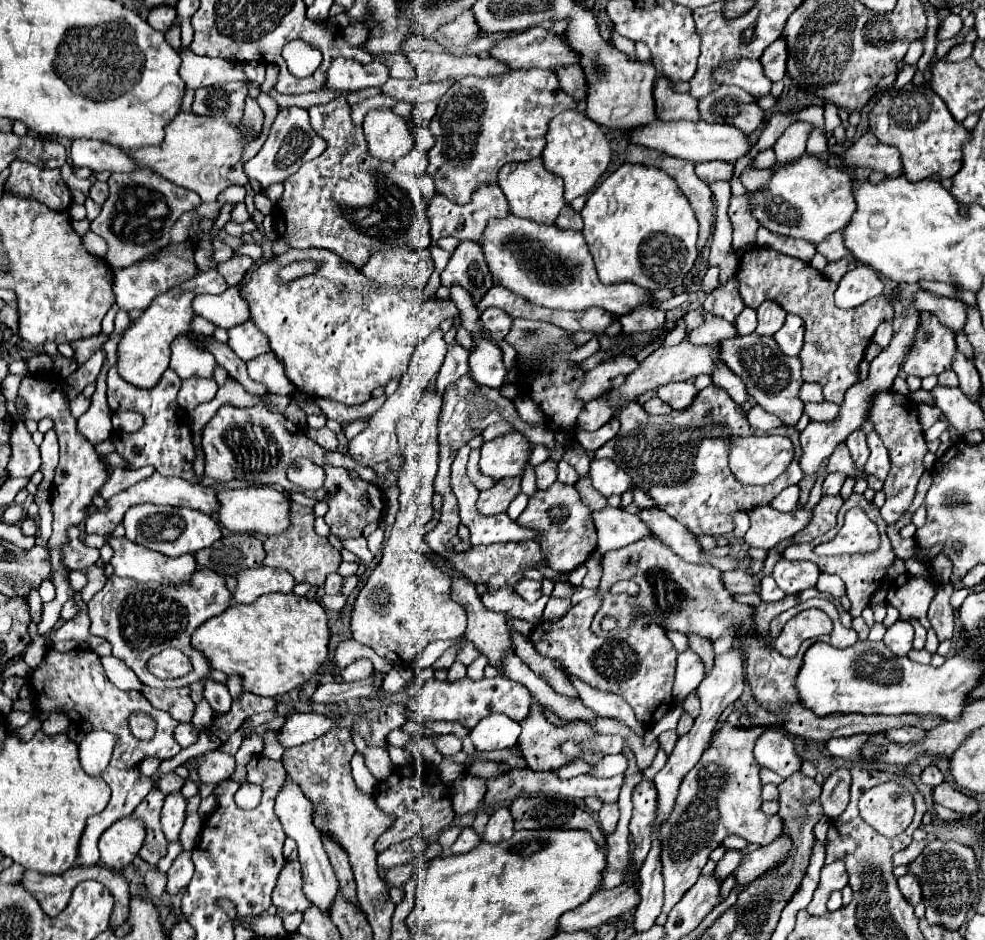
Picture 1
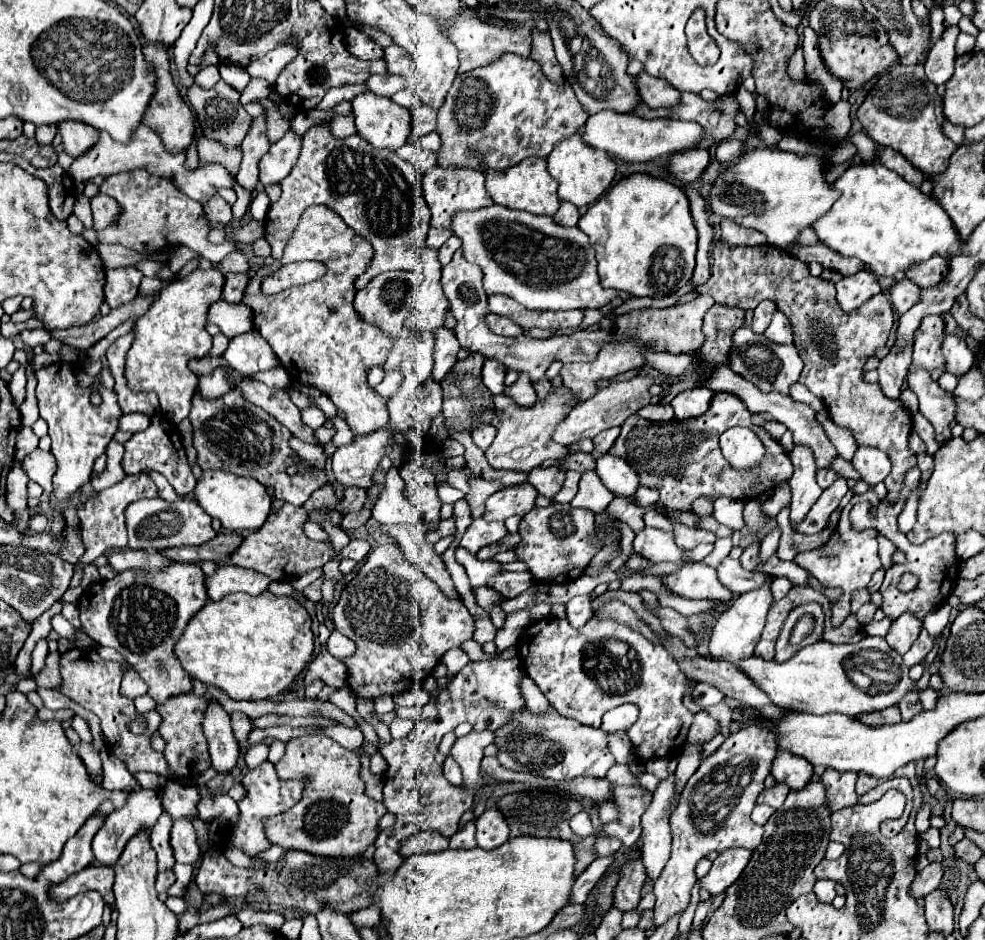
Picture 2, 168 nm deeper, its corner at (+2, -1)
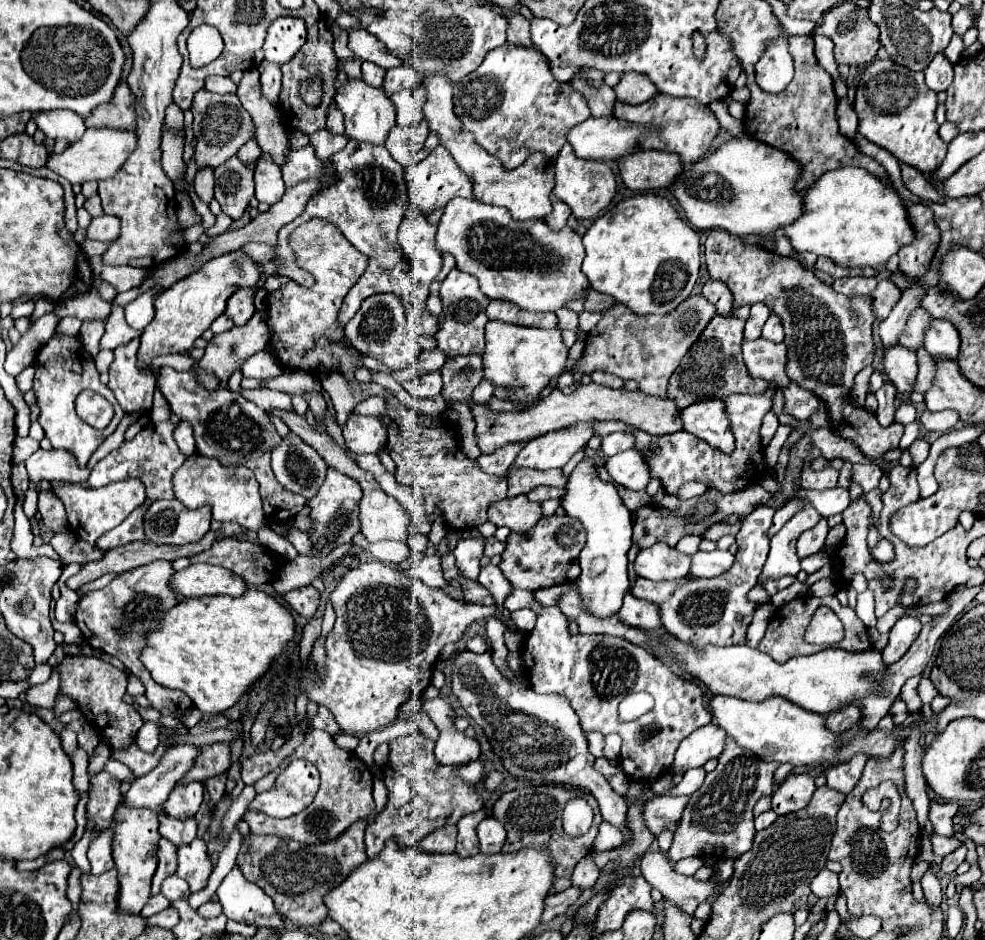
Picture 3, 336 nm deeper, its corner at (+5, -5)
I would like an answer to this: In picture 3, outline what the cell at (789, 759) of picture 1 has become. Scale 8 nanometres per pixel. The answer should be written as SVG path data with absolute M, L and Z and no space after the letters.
M790 774L772 796L772 810L776 814L790 814L806 808L814 794L814 778L810 774Z

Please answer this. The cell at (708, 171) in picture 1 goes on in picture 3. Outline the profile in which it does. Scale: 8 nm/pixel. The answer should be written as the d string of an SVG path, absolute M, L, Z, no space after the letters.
M636 150L616 160L620 176L630 190L668 188L680 174L680 158L660 150Z

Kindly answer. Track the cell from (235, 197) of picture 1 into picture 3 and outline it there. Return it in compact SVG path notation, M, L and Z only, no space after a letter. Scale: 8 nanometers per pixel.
M221 212L218 216L216 216L216 223L207 230L206 234L209 237L216 237L222 233L224 233L231 225L232 219Z

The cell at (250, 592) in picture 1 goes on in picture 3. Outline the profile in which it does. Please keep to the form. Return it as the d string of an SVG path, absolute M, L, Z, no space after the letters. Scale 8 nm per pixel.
M190 564L186 570L174 572L170 586L180 598L214 594L240 596L246 592L246 582L242 578L236 578L236 574L232 574L230 570L212 564Z

